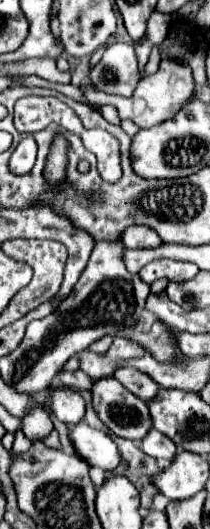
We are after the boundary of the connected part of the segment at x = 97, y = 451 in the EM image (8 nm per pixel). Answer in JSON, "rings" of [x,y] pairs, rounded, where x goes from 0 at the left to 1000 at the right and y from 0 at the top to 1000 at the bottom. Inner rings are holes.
{"rings":[[[376,800],[367,807],[348,807],[338,830],[367,856],[490,890],[548,890],[576,875],[576,856],[538,830],[490,815],[424,807],[414,800]]]}

